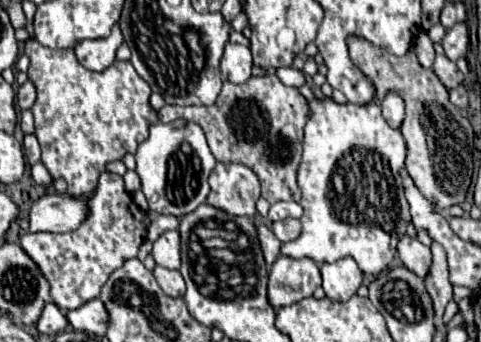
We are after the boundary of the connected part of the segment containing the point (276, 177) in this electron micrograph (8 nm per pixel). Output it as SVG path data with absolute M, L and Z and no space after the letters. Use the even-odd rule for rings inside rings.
M276 75L250 77L246 83L236 85L224 81L216 103L204 107L178 107L164 105L158 111L162 123L176 121L178 117L198 123L208 139L208 145L220 163L242 163L250 167L260 183L262 197L270 203L300 201L296 185L296 169L302 157L302 129L306 123L306 99L296 87L286 87Z

